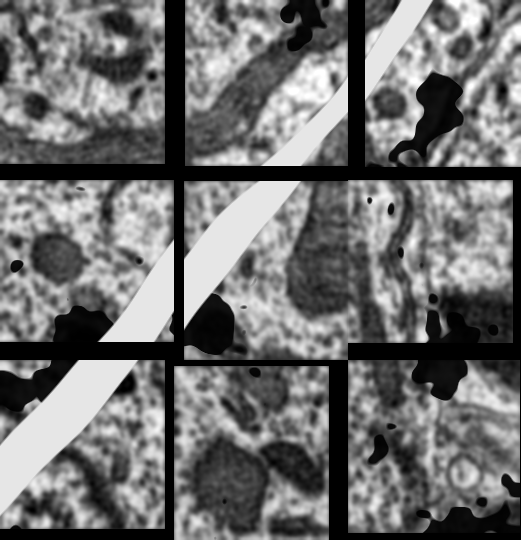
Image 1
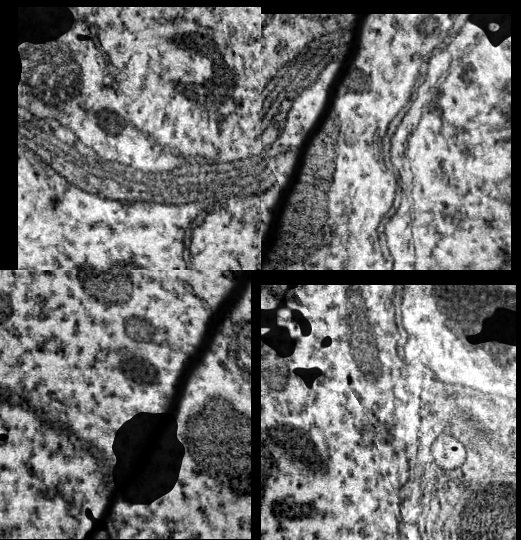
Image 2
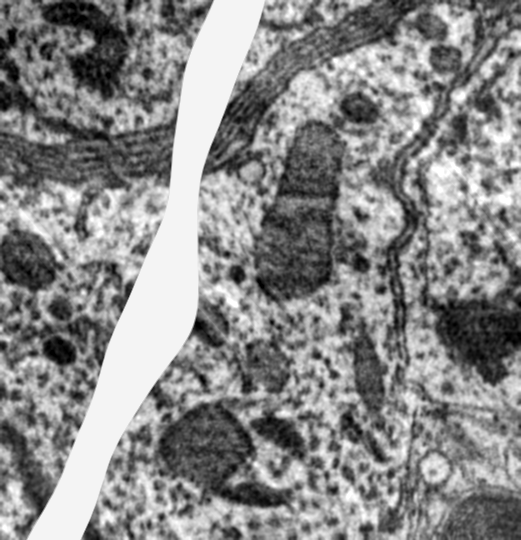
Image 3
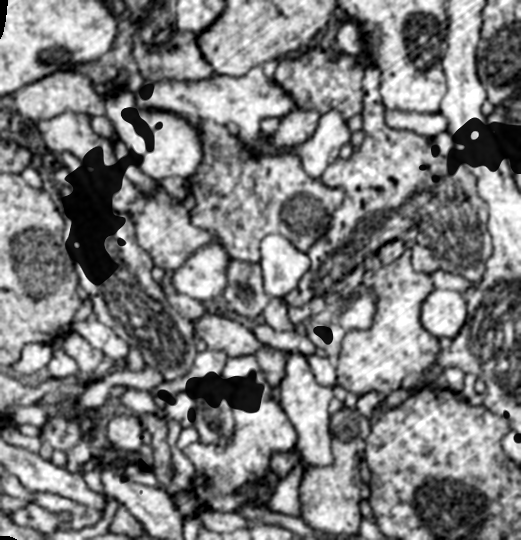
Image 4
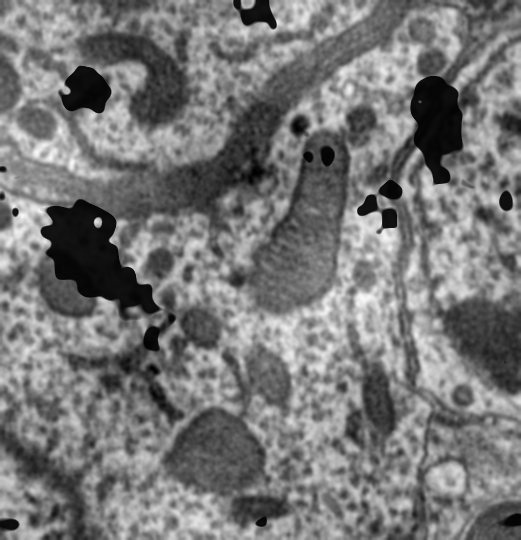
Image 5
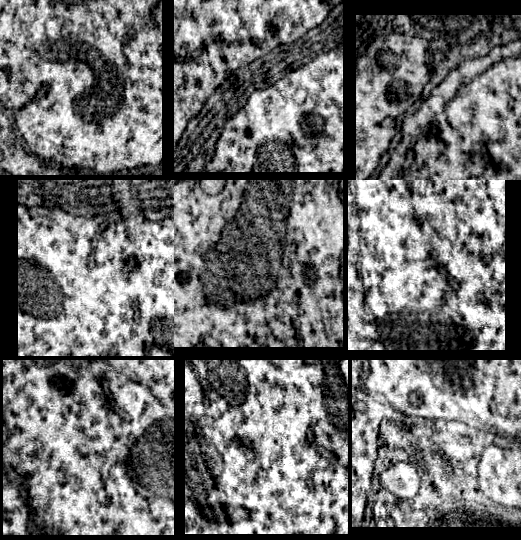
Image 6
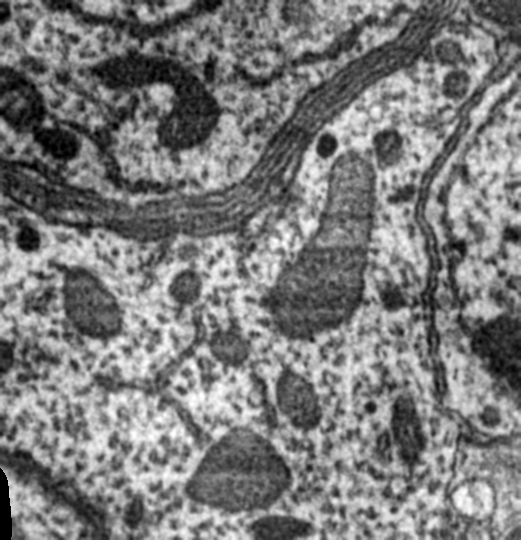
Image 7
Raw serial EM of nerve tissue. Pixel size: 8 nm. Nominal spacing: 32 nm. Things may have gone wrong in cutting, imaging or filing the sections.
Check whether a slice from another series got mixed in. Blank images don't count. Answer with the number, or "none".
4

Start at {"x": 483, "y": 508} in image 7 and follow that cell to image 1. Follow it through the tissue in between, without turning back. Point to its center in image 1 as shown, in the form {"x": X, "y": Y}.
{"x": 465, "y": 473}

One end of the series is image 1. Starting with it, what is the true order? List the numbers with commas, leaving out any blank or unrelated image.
1, 2, 3, 6, 5, 7

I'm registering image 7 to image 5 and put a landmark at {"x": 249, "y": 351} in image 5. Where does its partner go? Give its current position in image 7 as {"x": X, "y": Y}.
{"x": 276, "y": 371}

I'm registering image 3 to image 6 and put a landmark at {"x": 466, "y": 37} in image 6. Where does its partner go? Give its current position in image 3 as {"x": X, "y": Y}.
{"x": 517, "y": 8}

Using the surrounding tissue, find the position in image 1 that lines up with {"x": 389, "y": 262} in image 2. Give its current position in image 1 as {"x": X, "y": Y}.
{"x": 405, "y": 284}

